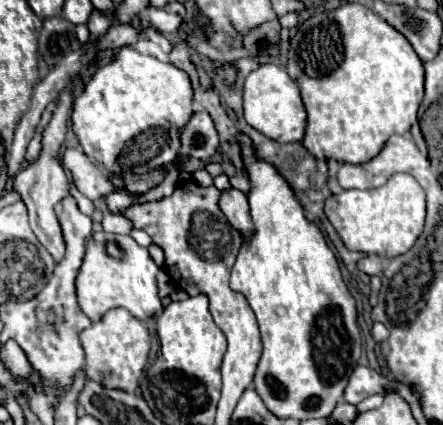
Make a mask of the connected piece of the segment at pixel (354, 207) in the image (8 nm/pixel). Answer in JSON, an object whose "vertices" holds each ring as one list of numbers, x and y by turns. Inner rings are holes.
{"vertices":[[396,173,378,189,350,189,340,195,330,195,326,201,326,217,350,251,396,257,404,255,422,233,426,199,422,187,412,175]]}

